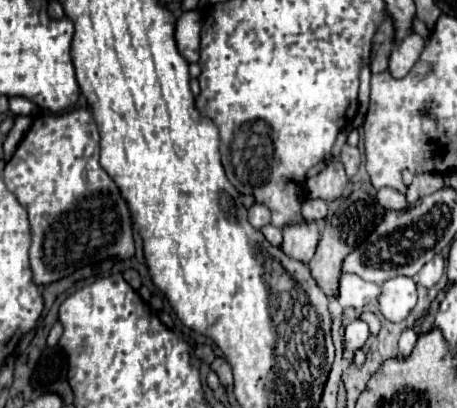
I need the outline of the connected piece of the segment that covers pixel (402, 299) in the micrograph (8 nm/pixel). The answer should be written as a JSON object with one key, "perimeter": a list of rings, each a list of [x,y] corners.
{"perimeter":[[[392,277],[384,281],[378,305],[388,321],[402,321],[416,305],[416,283],[410,277]]]}

